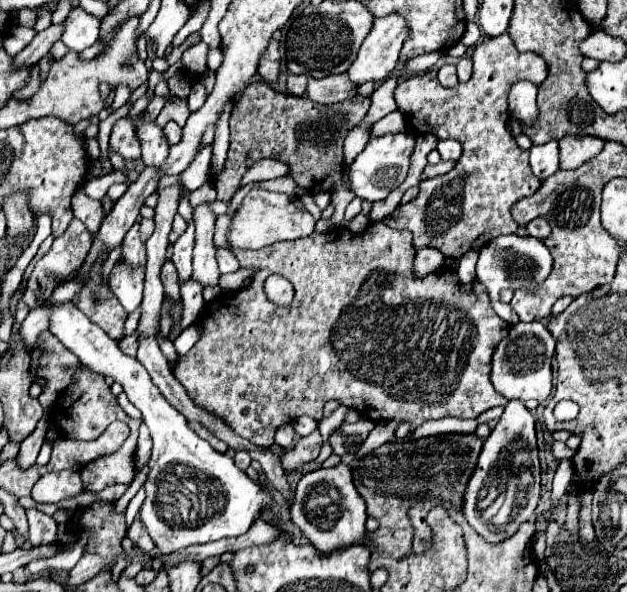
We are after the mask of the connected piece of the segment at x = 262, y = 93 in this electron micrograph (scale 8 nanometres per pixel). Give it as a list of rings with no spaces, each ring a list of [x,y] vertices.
[[[264,81],[250,83],[238,95],[236,107],[232,109],[228,159],[224,171],[214,181],[218,199],[226,201],[236,193],[242,175],[254,161],[274,155],[278,161],[284,161],[292,167],[290,175],[294,177],[294,181],[298,181],[300,187],[308,189],[308,193],[332,193],[332,203],[336,205],[332,223],[340,225],[346,205],[354,199],[354,193],[342,185],[342,171],[346,169],[342,143],[348,131],[364,119],[368,107],[370,99],[364,99],[360,95],[336,105],[318,105],[308,97],[278,93]]]

